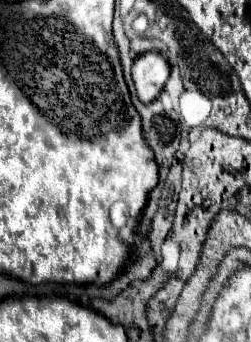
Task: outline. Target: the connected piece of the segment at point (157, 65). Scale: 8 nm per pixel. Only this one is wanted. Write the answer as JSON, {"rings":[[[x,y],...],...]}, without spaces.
{"rings":[[[143,53],[133,63],[133,83],[141,103],[151,103],[163,91],[169,77],[169,63],[161,53]]]}

